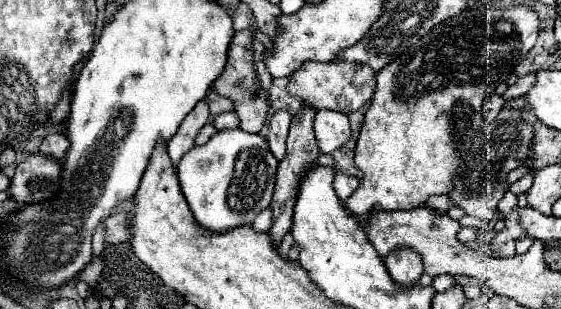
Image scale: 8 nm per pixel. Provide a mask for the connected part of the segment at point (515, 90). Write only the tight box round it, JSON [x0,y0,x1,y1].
[502,74,534,102]

